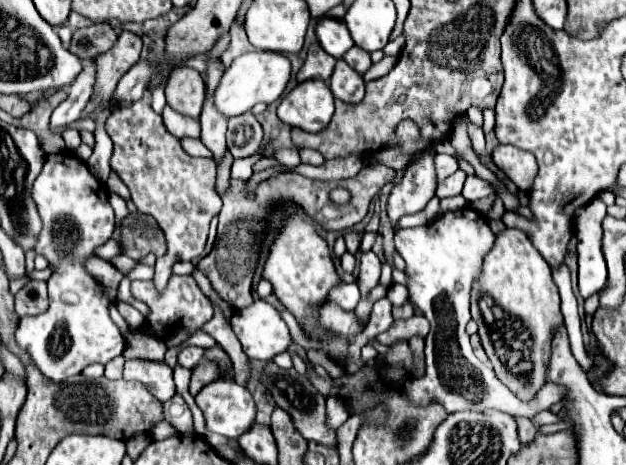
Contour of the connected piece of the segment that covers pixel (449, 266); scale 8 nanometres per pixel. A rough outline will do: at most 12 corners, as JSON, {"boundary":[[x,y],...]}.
{"boundary":[[477,211],[395,231],[431,323],[411,405],[519,399],[473,353],[469,291],[495,235]]}

